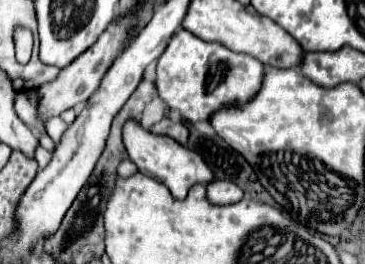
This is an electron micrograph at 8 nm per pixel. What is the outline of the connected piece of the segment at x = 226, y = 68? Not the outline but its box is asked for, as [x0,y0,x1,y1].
[155,30,265,122]

